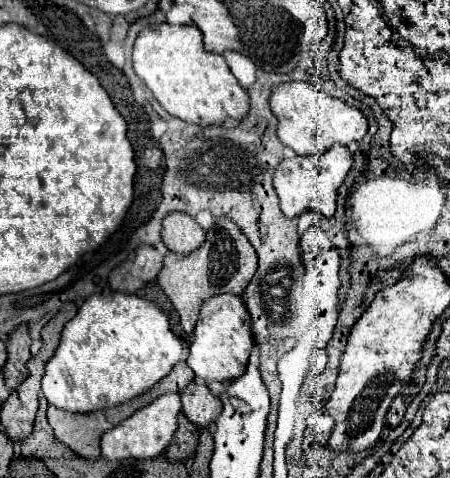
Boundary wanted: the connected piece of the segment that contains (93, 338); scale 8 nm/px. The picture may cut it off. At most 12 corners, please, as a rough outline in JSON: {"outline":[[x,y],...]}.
{"outline":[[93,294],[45,366],[51,406],[149,392],[181,358],[153,302]]}

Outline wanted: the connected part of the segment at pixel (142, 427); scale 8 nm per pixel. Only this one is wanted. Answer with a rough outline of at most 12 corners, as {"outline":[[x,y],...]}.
{"outline":[[161,396],[101,440],[105,460],[153,460],[181,412]]}

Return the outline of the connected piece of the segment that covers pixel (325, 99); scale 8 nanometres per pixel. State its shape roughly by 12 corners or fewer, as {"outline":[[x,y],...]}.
{"outline":[[309,82],[273,88],[279,140],[301,156],[359,142],[359,108]]}

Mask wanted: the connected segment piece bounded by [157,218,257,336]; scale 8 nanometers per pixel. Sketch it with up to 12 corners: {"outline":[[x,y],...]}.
{"outline":[[231,220],[157,282],[191,336],[203,302],[241,296],[257,256]]}

